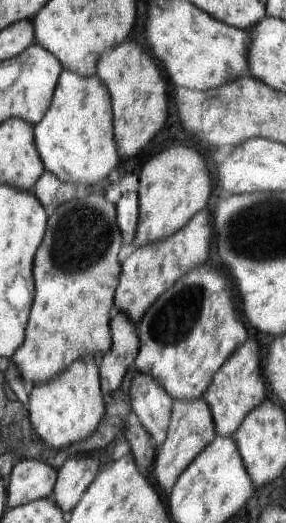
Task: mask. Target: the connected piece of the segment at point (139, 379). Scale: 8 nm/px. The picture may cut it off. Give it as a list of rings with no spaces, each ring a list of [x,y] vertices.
[[[136,370],[130,385],[130,398],[132,415],[143,424],[159,450],[172,417],[172,397],[154,377]]]

